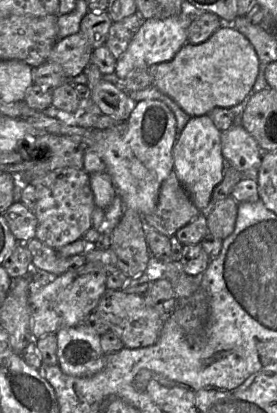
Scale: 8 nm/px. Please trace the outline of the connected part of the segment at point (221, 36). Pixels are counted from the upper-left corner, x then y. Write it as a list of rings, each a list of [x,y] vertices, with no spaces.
[[[233,24],[223,25],[203,43],[186,43],[168,62],[152,65],[152,85],[172,98],[189,116],[208,115],[215,107],[240,104],[252,90],[259,72],[259,59],[251,42]]]

